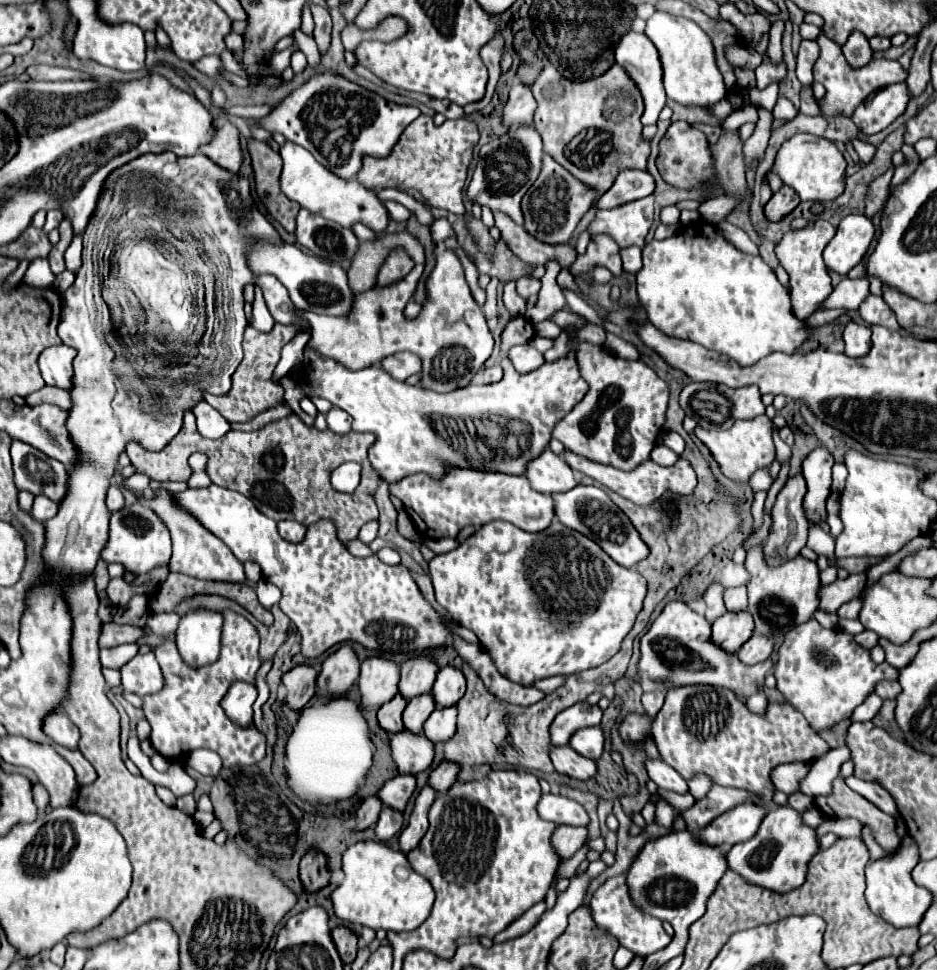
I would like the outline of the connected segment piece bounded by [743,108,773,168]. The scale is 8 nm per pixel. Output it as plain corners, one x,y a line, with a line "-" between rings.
759,108
759,120
757,120
757,126
755,126
755,132
749,140
745,140
743,144
743,156
745,156
745,168
749,168
753,162
761,162
763,154
765,154
765,148
767,148
767,142
769,142
769,136
771,136
771,112
765,110
765,108

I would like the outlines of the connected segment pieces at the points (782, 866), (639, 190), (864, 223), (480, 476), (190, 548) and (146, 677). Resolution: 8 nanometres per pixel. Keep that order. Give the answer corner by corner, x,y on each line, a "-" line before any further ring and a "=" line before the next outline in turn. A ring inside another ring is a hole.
775,806
761,820
757,834
747,842
731,846
725,852
725,860
729,870
741,874
745,882
773,892
787,892
803,884
807,862
815,852
817,852
815,830
801,822
801,814
797,810
791,810
789,806
=
623,170
615,178
613,186
601,196
595,210
599,210
599,208
615,208
615,206
627,204
631,200
645,198
645,196
653,194
653,190
655,190
655,180
653,180
653,176
649,172
=
849,214
837,226
837,234
827,244
823,258
829,270
845,276
855,264
861,262
873,238
873,224
863,214
=
451,468
443,480
433,480
427,474
411,474
389,484
389,490
403,502
423,538
457,538
461,528
483,526
493,520
511,522
527,532
543,532
555,518
551,494
533,490
525,476
=
155,490
153,498
143,498
139,502
153,508
159,514
159,518
163,518
163,522
167,524
167,528
171,532
173,556
171,556
169,564
171,564
173,572
181,572
181,574
187,574
187,576
193,576
199,580
211,580
211,582
247,584
243,562
239,562
219,538
215,538
209,530
205,530
199,522
195,522
195,518
189,518
189,514
185,510
179,510
173,504
173,498
167,490
=
153,652
137,654
121,668
121,686
125,692
133,692
137,696
157,694
165,686
163,672

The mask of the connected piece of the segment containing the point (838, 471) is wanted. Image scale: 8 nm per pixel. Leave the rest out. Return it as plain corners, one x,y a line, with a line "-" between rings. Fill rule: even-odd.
843,464
833,466
833,492
841,492
845,488
845,478
847,478
847,468

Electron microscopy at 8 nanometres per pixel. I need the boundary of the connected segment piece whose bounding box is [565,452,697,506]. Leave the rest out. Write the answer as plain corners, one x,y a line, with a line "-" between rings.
565,452
565,460
573,470
579,470
579,472
595,478
603,486
611,488
619,496
623,496
623,498
631,500
633,504
639,504
639,506
651,506
655,500
659,500
667,492
679,494
679,496
689,496
697,486
697,474
695,474
693,466
689,464
689,460
683,460
683,458
669,468
663,468
663,466
655,464
653,460
647,460
647,462
643,462
643,466
637,466
635,470
629,470
629,472
617,470
617,468
611,468
611,466
603,466
603,464
595,464
587,458
579,458
577,454
573,456
571,452

